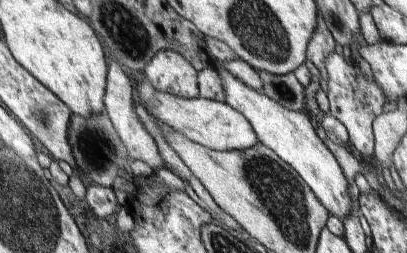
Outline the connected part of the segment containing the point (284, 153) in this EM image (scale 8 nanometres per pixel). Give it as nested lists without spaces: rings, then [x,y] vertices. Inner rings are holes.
[[[214,62],[214,68],[223,80],[225,102],[247,117],[248,122],[255,129],[258,142],[272,149],[285,163],[298,172],[330,214],[337,216],[340,220],[346,218],[354,210],[348,190],[349,184],[332,152],[316,135],[313,117],[307,111],[291,111],[274,99],[268,98],[266,93],[250,88],[223,69],[219,62]]]

